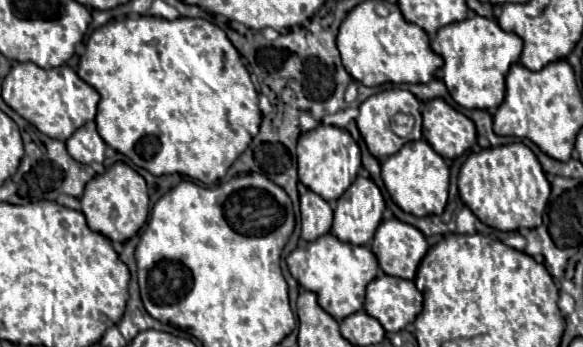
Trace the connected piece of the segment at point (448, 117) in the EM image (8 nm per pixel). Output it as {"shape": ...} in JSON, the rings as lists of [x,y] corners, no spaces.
{"shape":[[[439,98],[423,104],[423,138],[443,158],[461,156],[477,142],[475,124]]]}

